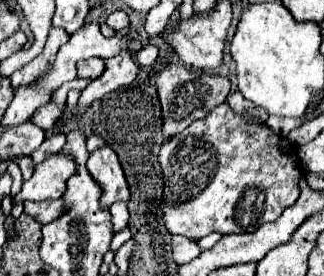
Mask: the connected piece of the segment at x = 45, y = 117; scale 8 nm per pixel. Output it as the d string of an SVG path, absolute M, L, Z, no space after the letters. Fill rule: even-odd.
M50 99L46 105L42 105L40 109L36 109L36 111L34 111L34 115L30 117L30 121L32 121L32 123L36 123L40 129L50 131L50 129L54 127L56 119L64 113L64 109L66 109L66 105L64 105L64 107L60 107L60 105L56 105L56 103Z

